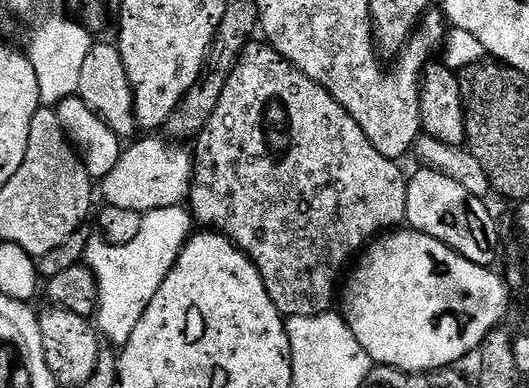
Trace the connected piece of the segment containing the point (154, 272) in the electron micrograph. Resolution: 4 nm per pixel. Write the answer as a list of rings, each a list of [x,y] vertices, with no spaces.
[[[180,205],[148,211],[141,219],[139,236],[135,236],[131,244],[111,246],[100,236],[89,241],[83,262],[97,281],[95,325],[106,343],[124,348],[127,340],[131,340],[135,324],[139,324],[143,312],[147,312],[147,304],[151,304],[155,292],[159,292],[159,284],[167,280],[194,230],[192,213]]]

